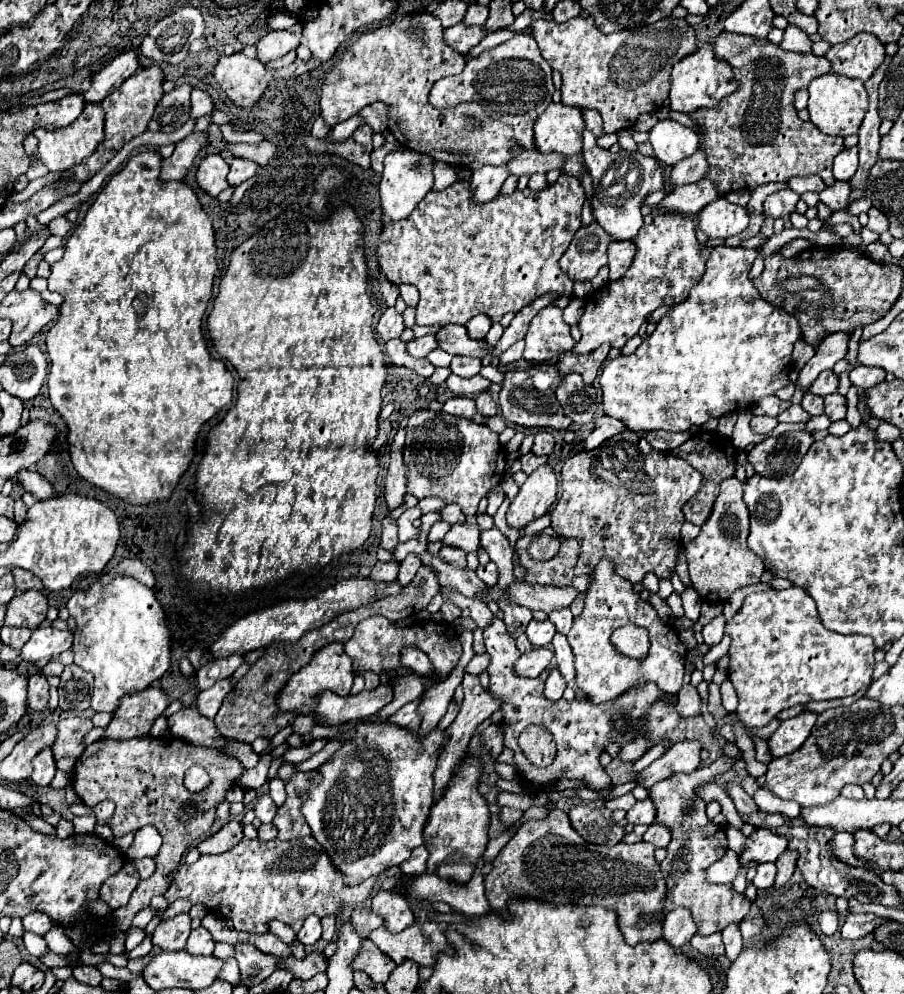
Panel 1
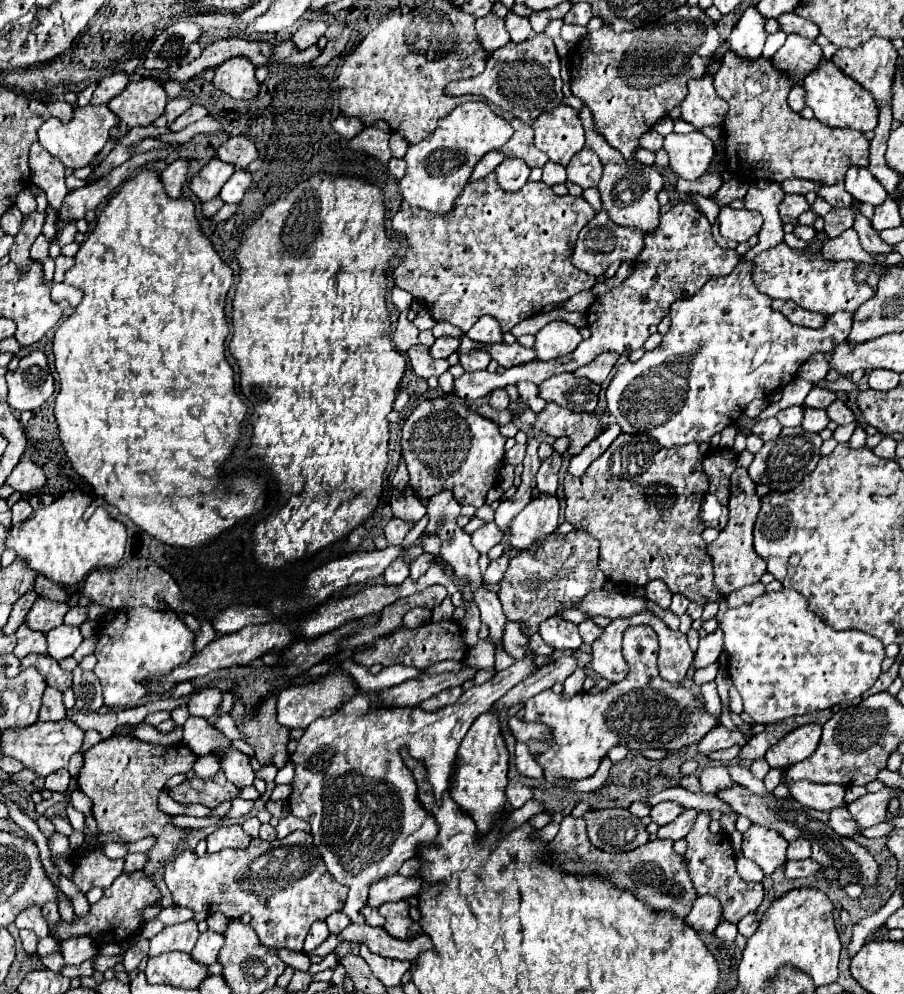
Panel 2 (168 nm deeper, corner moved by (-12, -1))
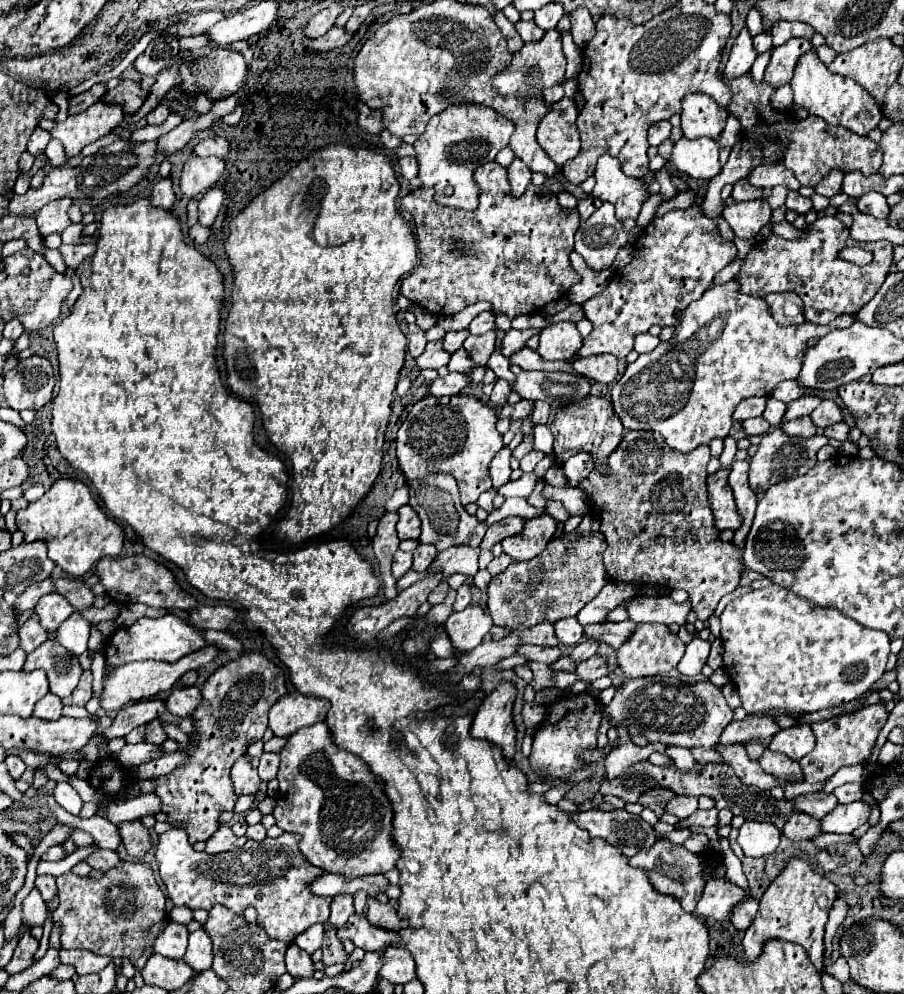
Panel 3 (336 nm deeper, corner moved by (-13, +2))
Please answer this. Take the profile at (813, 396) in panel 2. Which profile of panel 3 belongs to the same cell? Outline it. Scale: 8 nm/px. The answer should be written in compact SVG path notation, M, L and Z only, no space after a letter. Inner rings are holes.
M802 395L802 397L794 399L794 401L790 401L788 407L786 407L786 419L784 421L792 421L792 419L798 419L798 417L810 415L818 407L820 401L822 399L814 397L814 395Z

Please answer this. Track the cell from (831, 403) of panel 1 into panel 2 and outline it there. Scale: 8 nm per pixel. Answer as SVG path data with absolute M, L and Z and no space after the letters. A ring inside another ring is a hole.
M835 400L829 408L827 408L827 414L831 420L835 420L837 424L849 424L849 422L855 422L855 416L851 412L851 408L843 402L843 400Z

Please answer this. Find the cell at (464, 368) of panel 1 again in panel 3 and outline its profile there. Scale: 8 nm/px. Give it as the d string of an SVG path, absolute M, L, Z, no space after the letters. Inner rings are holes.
M484 333L484 335L478 335L478 337L476 335L470 335L464 341L464 349L470 353L470 357L478 365L486 365L488 357L496 349L496 333Z

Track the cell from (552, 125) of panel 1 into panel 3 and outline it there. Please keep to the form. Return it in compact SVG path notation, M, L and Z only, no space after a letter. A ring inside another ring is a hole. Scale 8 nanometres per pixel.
M564 97L562 101L552 105L552 109L542 117L538 125L536 139L558 167L562 167L566 161L574 159L580 153L576 117L578 109L574 99Z

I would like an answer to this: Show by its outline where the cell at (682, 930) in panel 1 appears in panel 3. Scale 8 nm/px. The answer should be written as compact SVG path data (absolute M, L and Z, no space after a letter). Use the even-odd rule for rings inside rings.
M722 863L718 865L718 869L714 869L714 873L710 873L702 899L696 905L696 915L704 919L710 917L710 919L722 921L732 911L732 907L746 897L748 897L748 891L740 889L726 877L726 867Z

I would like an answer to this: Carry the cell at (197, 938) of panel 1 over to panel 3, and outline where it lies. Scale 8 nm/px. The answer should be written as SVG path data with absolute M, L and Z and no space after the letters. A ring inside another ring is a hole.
M198 929L198 931L190 933L184 961L186 961L196 973L212 967L212 941L210 941L208 933L204 933L204 929Z

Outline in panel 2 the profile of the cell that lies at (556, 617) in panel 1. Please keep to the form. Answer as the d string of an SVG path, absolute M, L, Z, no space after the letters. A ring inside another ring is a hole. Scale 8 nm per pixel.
M583 620L579 624L579 634L585 644L593 644L593 640L597 640L597 636L601 634L601 628L593 620Z

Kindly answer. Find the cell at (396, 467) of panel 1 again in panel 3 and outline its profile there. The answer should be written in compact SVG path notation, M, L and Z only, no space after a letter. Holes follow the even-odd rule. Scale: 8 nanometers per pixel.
M404 505L404 507L398 509L398 513L400 513L400 521L396 525L398 527L398 537L400 539L418 539L422 529L420 529L420 519L414 513L414 509Z

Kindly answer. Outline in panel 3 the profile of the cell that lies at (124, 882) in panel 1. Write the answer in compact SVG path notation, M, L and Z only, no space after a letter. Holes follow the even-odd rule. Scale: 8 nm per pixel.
M120 861L98 881L78 877L72 871L56 877L60 905L52 919L60 921L62 949L88 949L96 955L126 957L142 971L154 953L158 933L168 925L166 897L158 887L152 869L140 861Z

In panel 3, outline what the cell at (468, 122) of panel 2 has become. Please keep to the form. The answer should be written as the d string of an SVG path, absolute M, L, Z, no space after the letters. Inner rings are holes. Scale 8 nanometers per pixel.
M452 105L432 117L426 131L414 143L420 167L418 179L424 187L434 187L436 203L474 211L478 207L478 185L472 175L480 165L496 159L498 151L508 145L512 133L514 123L490 107Z

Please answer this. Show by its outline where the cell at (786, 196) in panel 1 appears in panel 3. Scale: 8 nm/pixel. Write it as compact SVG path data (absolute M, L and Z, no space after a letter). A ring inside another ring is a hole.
M790 191L788 197L786 197L786 207L790 211L796 211L800 215L806 215L812 209L812 201L810 201L810 197L802 197L796 191Z

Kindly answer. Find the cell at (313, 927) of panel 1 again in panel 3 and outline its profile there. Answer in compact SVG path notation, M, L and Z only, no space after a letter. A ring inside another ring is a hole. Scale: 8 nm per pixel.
M318 923L318 925L312 925L310 929L306 929L304 933L300 933L300 935L294 939L294 943L296 943L300 949L304 949L306 953L312 955L316 949L320 949L322 937L324 937L324 927Z

